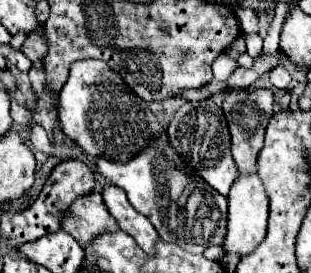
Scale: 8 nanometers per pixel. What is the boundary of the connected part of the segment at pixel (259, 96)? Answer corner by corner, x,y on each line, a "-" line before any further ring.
232,90
228,92
222,110
226,114
230,136
232,136
232,158
238,168
238,172
244,174
256,174
256,158
264,144
264,130
272,118
272,106
274,106
274,94
270,90

